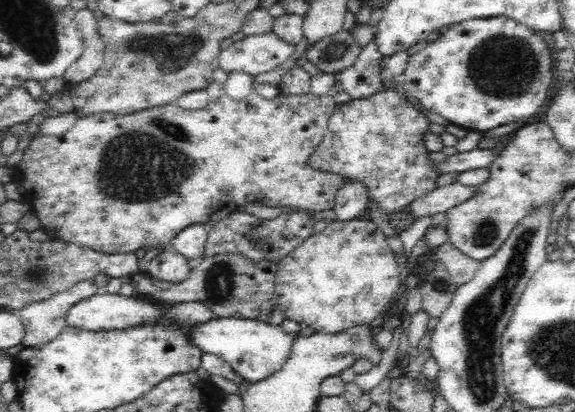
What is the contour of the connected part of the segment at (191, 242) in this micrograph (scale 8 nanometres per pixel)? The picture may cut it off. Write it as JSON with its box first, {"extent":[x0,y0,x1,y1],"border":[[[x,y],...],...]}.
{"extent":[171,225,208,265],"border":[[[190,225],[176,235],[171,250],[180,253],[190,265],[194,265],[206,257],[208,232],[205,225]]]}

